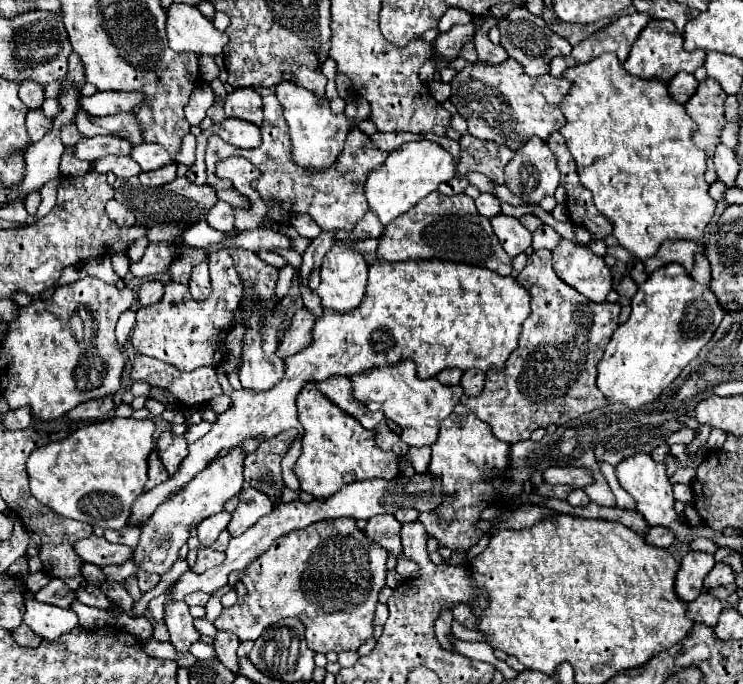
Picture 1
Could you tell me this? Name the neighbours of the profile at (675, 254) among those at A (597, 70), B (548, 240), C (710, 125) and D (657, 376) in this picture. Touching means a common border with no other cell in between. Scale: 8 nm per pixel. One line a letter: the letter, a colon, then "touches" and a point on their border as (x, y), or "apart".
A: touches (673, 240)
B: apart
C: apart
D: touches (670, 263)

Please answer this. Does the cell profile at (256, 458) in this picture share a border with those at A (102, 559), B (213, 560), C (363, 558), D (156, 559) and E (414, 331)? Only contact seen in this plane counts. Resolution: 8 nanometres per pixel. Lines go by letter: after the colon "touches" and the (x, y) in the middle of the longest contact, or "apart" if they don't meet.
A: apart
B: apart
C: apart
D: touches (243, 469)
E: touches (279, 434)

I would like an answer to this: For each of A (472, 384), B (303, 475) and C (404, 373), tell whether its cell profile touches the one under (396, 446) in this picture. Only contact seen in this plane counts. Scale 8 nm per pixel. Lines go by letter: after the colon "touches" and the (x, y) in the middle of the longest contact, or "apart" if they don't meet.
A: apart
B: touches (381, 448)
C: touches (404, 441)

